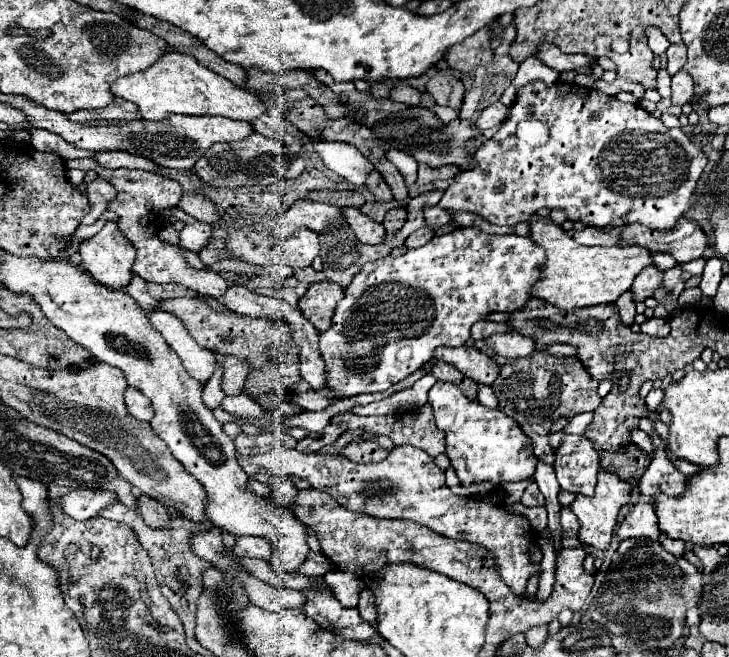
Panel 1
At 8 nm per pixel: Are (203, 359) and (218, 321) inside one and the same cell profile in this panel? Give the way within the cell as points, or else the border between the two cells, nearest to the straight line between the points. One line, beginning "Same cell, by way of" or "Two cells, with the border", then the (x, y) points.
Two cells, with the border (158, 309), (166, 310), (178, 316), (185, 323), (191, 336), (203, 348), (211, 350), (217, 356)

